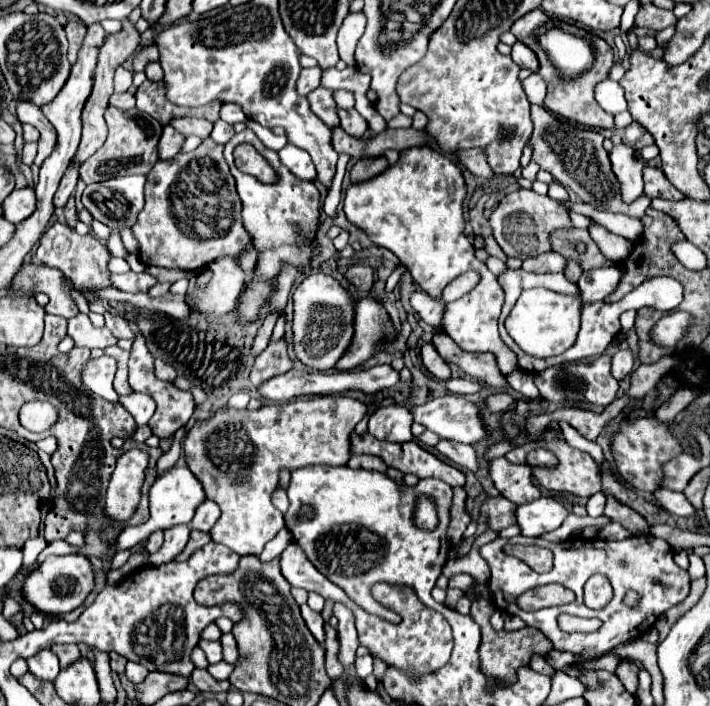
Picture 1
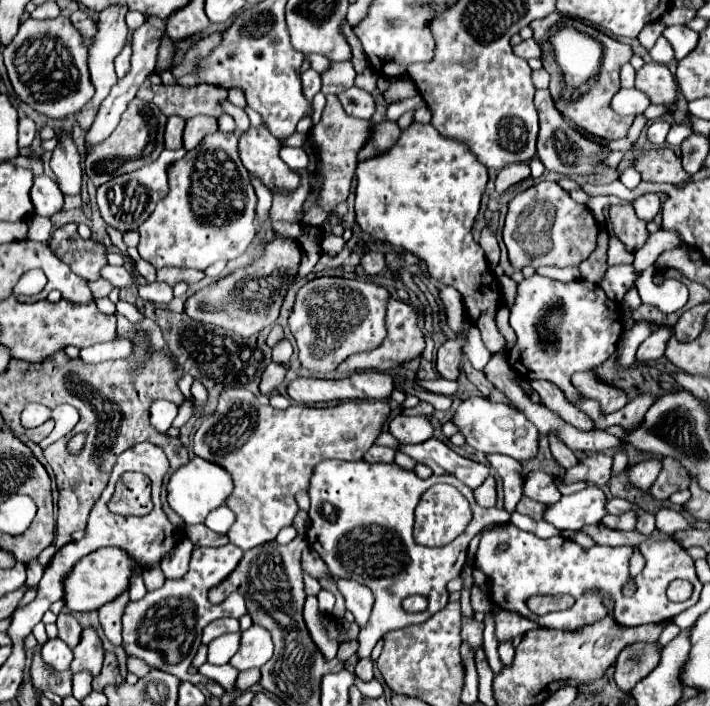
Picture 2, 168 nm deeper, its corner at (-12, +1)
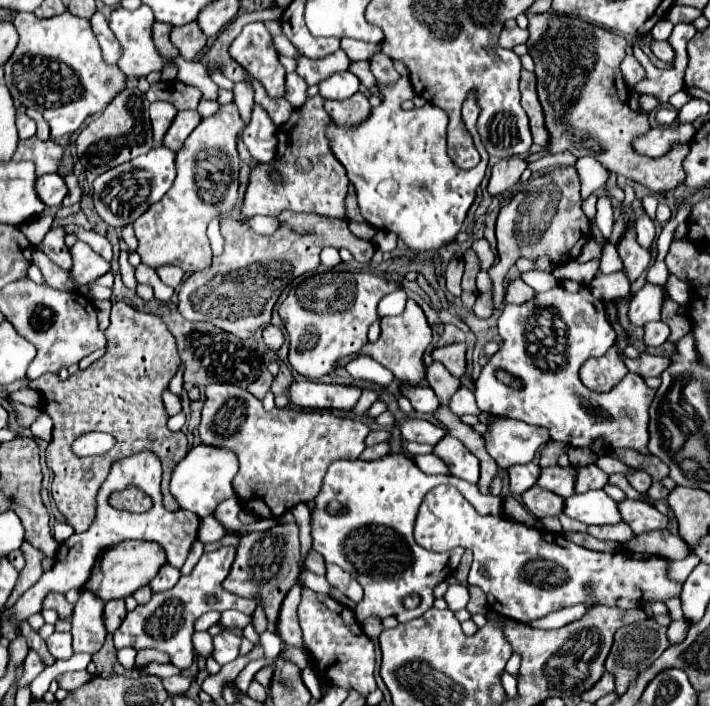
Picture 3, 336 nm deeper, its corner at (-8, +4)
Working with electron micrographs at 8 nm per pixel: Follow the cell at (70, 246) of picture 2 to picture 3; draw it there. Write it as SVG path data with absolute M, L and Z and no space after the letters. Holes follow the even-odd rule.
M54 226L54 228L44 236L44 240L38 244L38 248L40 248L54 264L58 264L58 266L64 268L64 270L70 270L70 268L72 268L72 254L70 254L70 248L66 246L64 238L66 238L64 226Z

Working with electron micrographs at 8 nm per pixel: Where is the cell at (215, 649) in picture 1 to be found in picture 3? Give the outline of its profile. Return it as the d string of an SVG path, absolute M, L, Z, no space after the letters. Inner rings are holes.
M224 630L218 636L214 636L214 660L220 666L234 660L238 652L240 652L240 636L236 636L230 630Z

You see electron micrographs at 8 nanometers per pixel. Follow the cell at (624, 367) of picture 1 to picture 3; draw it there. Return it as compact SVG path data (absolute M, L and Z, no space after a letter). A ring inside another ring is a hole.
M648 322L648 326L644 326L644 344L646 346L662 346L670 336L670 328L668 324L660 322Z

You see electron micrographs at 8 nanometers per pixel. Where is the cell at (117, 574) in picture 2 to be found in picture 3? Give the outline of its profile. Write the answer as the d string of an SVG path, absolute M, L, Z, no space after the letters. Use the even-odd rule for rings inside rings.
M124 540L124 542L118 542L118 544L110 546L108 550L102 552L102 556L94 564L92 574L86 580L84 588L88 592L92 592L96 598L100 598L102 602L116 600L116 598L126 598L126 596L134 594L140 586L148 584L158 574L158 568L162 564L166 564L166 554L154 542Z

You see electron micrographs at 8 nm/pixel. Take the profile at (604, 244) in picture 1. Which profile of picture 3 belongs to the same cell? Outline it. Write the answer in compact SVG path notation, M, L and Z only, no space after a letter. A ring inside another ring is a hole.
M606 242L604 250L602 250L602 258L600 258L600 272L612 274L612 272L618 272L618 270L622 270L622 260L616 252L616 246Z

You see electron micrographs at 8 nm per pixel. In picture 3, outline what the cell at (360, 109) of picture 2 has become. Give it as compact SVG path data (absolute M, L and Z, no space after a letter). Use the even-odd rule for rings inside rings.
M348 70L340 74L332 74L332 78L320 82L320 94L322 98L328 100L346 100L354 96L358 90L360 90L360 80Z

